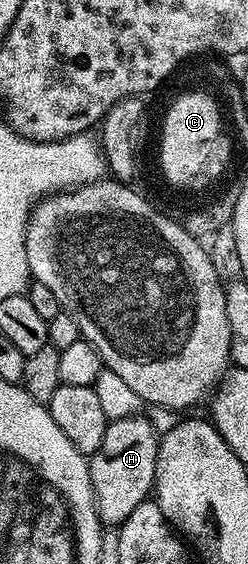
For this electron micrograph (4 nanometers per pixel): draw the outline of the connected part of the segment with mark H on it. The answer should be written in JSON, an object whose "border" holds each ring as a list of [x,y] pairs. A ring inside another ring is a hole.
{"border":[[[144,415],[108,422],[102,447],[98,447],[98,451],[91,454],[88,463],[96,510],[105,526],[122,526],[134,507],[149,500],[156,484],[159,450],[158,432],[156,433],[155,427]]]}

